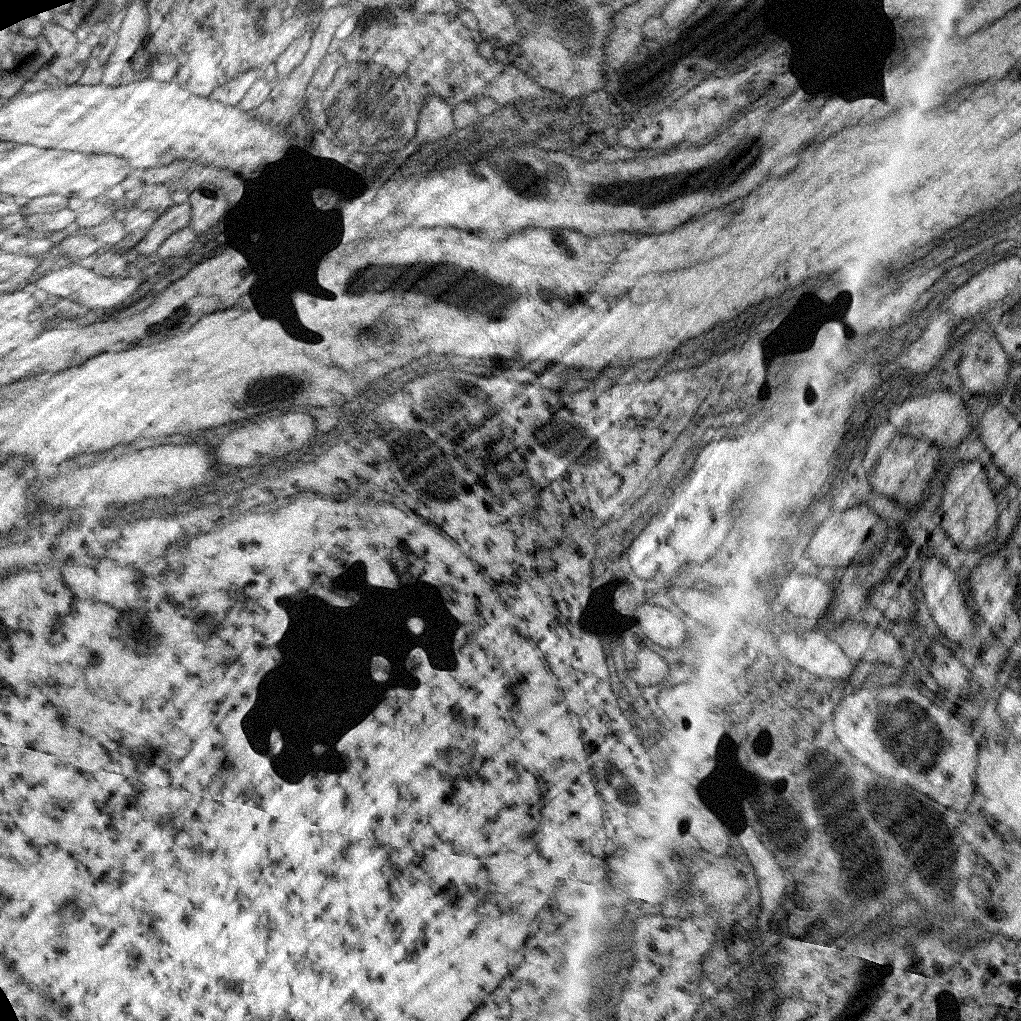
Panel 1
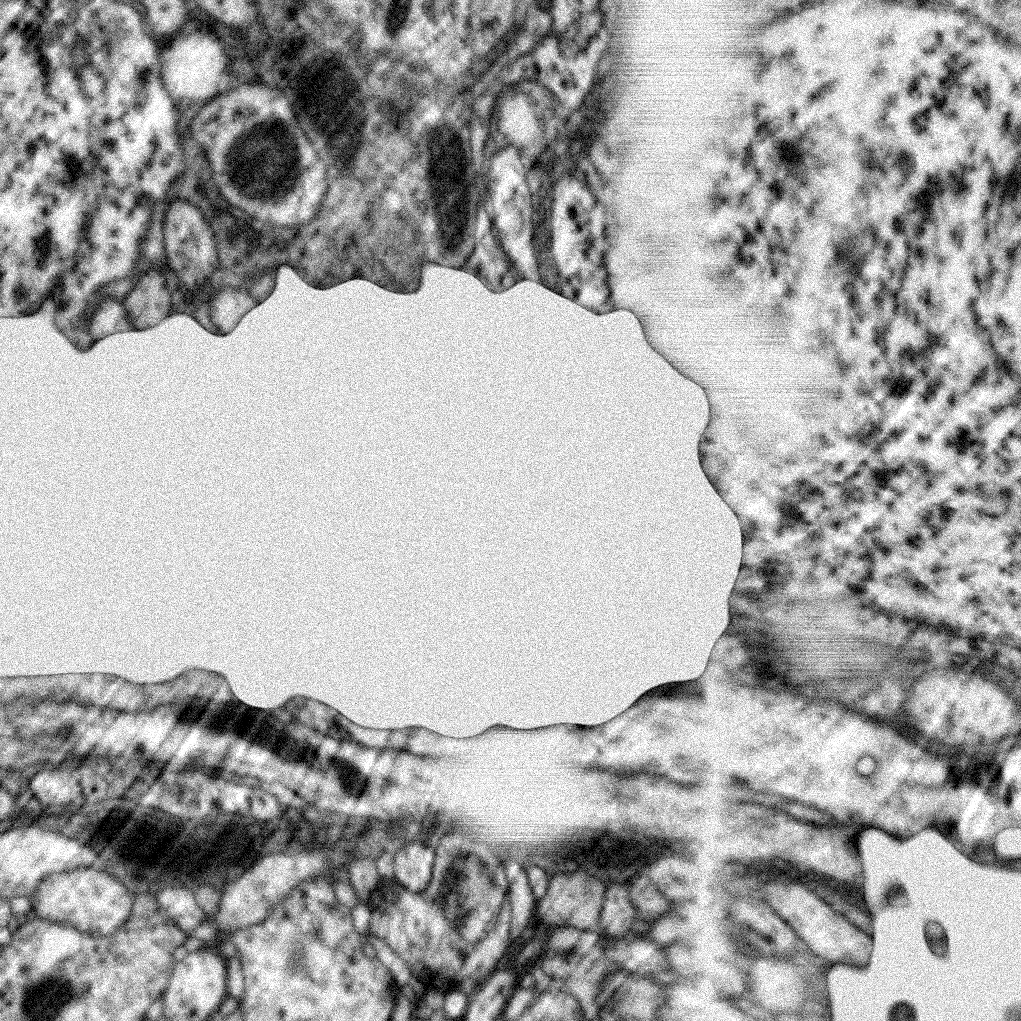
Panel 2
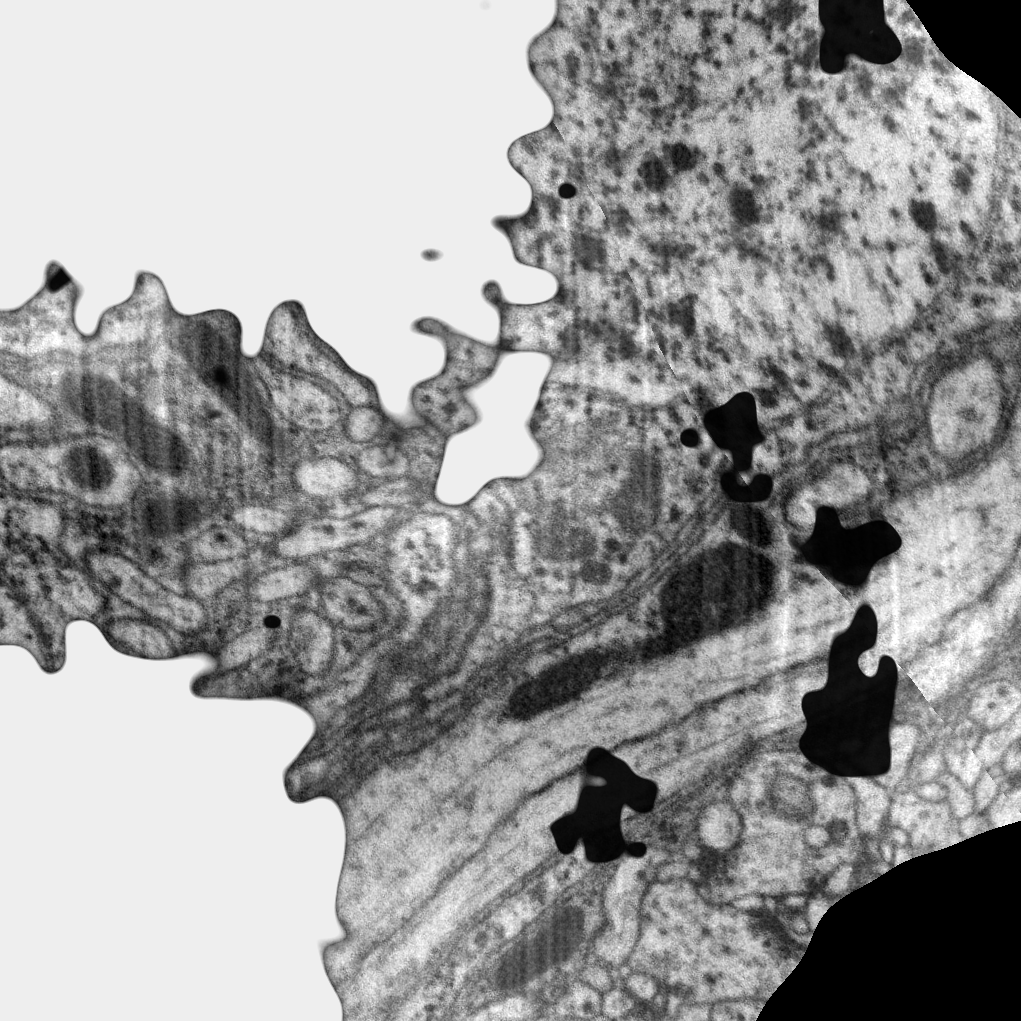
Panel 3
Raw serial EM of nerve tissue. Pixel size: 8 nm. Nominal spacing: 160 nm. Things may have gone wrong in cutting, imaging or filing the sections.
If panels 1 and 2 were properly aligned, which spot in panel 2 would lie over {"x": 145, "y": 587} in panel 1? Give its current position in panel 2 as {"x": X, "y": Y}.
{"x": 858, "y": 573}

